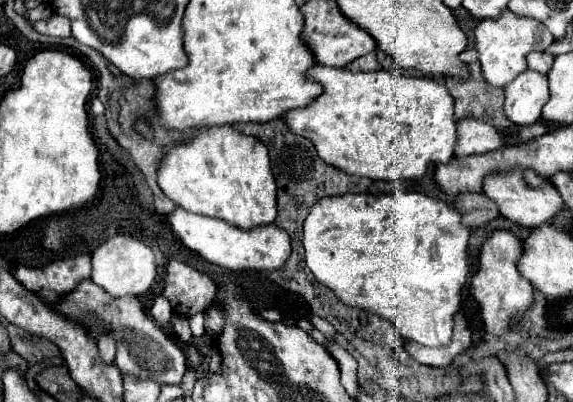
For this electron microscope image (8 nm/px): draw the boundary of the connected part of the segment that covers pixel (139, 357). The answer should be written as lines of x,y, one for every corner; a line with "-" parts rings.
81,280
73,292
59,296
57,302
45,304
65,320
81,324
93,340
99,340
105,334
113,336
117,342
115,366
123,374
131,374
135,378
153,378
161,386
183,382
187,372
187,358
183,350
153,324
137,298
109,298
99,286
93,286
91,280

